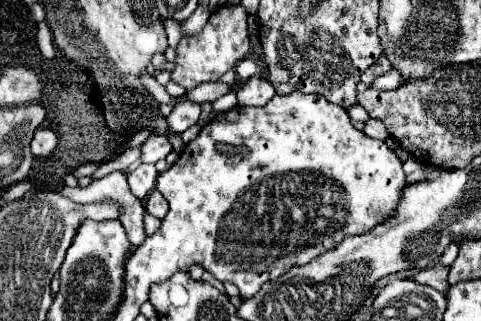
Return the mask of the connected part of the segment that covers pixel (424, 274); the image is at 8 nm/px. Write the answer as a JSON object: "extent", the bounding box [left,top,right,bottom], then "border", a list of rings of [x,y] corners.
{"extent":[412,264,450,292],"border":[[[436,264],[434,268],[426,268],[426,270],[418,272],[418,274],[414,274],[412,280],[418,282],[418,284],[426,284],[426,286],[438,290],[438,292],[446,292],[450,288],[446,284],[448,282],[446,276],[448,276],[448,268],[442,266],[442,264]]]}

